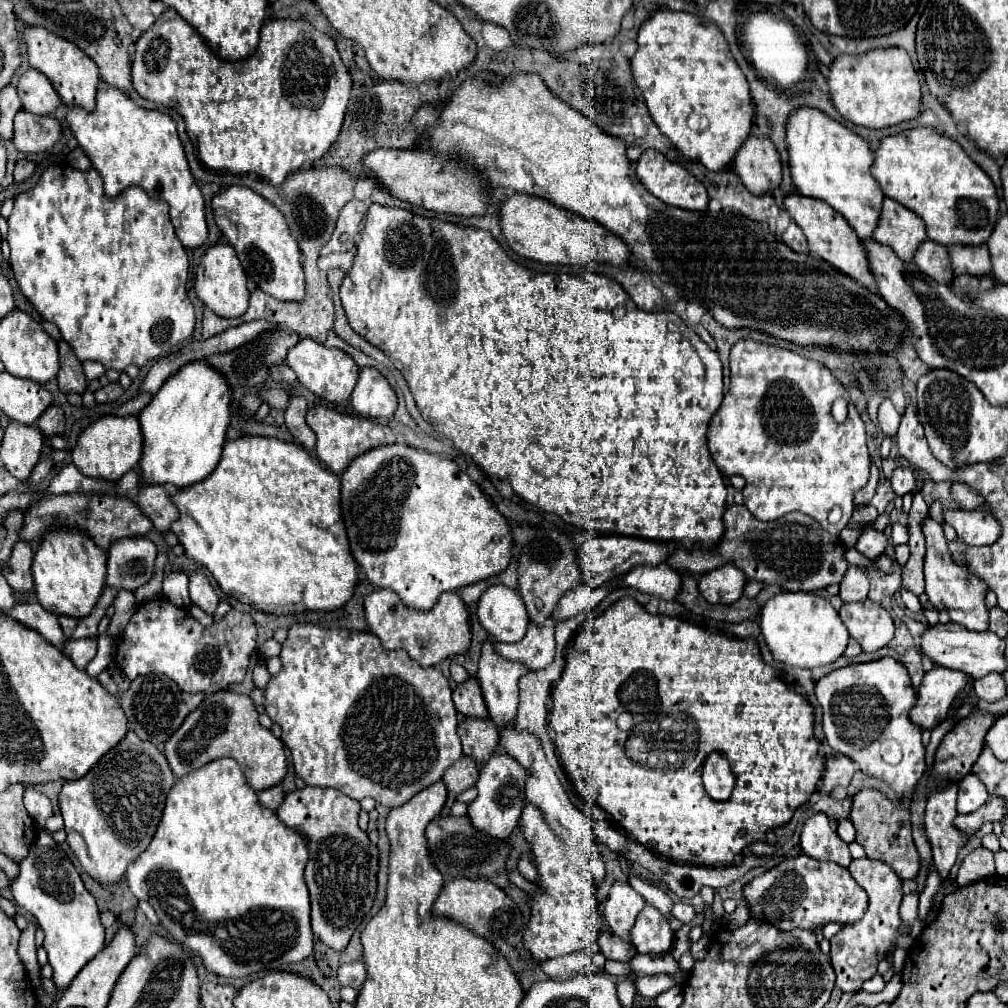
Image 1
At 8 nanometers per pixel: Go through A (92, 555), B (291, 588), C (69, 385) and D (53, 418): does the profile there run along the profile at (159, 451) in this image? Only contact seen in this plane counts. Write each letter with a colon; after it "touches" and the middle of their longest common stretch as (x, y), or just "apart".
A: apart
B: touches (209, 474)
C: apart
D: apart

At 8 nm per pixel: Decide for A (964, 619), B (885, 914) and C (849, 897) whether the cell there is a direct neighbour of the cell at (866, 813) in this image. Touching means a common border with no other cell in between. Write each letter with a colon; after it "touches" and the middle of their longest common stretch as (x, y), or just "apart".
A: apart
B: touches (886, 864)
C: apart

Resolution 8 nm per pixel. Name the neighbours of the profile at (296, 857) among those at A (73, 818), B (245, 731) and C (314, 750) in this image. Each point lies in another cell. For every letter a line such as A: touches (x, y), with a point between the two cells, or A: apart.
A: touches (156, 829)
B: touches (221, 758)
C: apart

